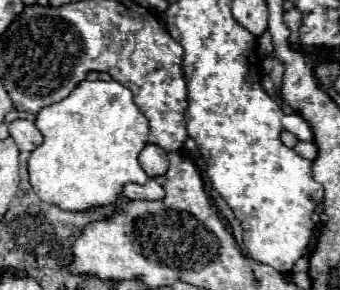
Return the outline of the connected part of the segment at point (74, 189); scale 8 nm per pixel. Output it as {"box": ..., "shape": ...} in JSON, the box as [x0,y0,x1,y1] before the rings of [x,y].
{"box":[28,80,148,212],"shape":[[[84,80],[70,92],[70,96],[42,108],[36,114],[34,124],[42,132],[44,142],[32,152],[28,160],[28,172],[30,172],[30,184],[34,192],[46,204],[54,204],[62,210],[72,210],[72,212],[86,210],[92,206],[106,206],[118,200],[122,186],[126,182],[144,184],[148,180],[146,172],[138,164],[138,154],[146,146],[146,138],[148,138],[148,120],[134,104],[132,92],[120,82]]]}

